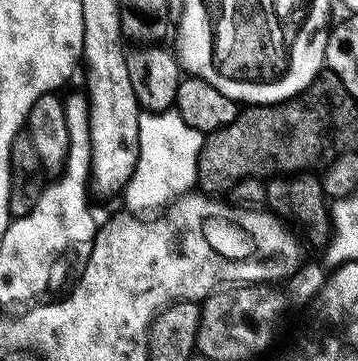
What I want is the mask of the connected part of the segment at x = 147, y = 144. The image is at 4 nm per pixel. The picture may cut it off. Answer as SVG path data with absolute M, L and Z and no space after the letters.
M150 111L138 122L138 166L126 183L124 198L130 205L139 205L142 209L150 209L153 205L165 206L175 197L193 188L194 180L199 180L198 156L202 150L203 134L196 132L176 111Z

